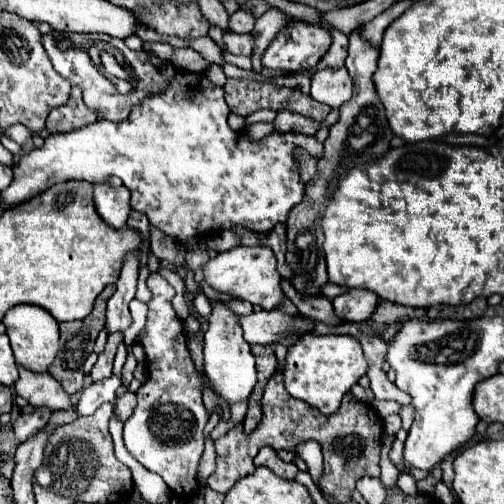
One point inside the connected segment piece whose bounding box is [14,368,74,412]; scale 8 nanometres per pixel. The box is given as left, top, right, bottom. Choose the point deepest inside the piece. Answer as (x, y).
(40, 390)

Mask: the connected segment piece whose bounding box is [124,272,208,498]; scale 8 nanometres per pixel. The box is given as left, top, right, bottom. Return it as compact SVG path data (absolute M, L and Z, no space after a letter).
M156 272L148 276L148 288L152 292L152 300L148 302L148 320L146 320L146 334L142 336L142 346L146 352L146 364L148 364L148 378L136 392L138 404L134 408L134 414L124 422L124 444L126 450L148 470L160 474L168 488L178 498L188 498L192 492L198 490L198 464L204 452L204 426L208 422L208 412L202 404L202 380L198 372L194 370L190 352L186 348L186 334L182 332L182 322L178 320L172 298L174 288Z

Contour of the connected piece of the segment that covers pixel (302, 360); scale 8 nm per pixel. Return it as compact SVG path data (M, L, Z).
M304 334L294 346L288 348L286 368L284 368L284 386L286 390L310 406L318 408L324 414L334 414L340 408L344 394L358 384L358 380L368 372L368 360L360 342L354 336L314 336Z

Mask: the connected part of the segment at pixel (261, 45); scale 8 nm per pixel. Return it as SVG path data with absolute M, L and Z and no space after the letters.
M270 8L266 14L256 18L256 26L250 34L254 38L254 48L252 48L252 70L254 72L262 70L260 58L264 54L264 48L268 48L268 44L272 42L272 36L276 36L276 32L286 24L286 18L288 16L276 8Z

